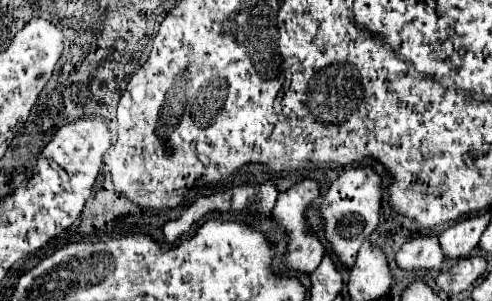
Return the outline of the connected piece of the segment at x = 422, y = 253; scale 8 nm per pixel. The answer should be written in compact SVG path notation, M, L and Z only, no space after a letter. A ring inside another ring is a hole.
M438 233L410 239L396 255L396 265L404 271L434 271L440 269L444 257L438 243Z

